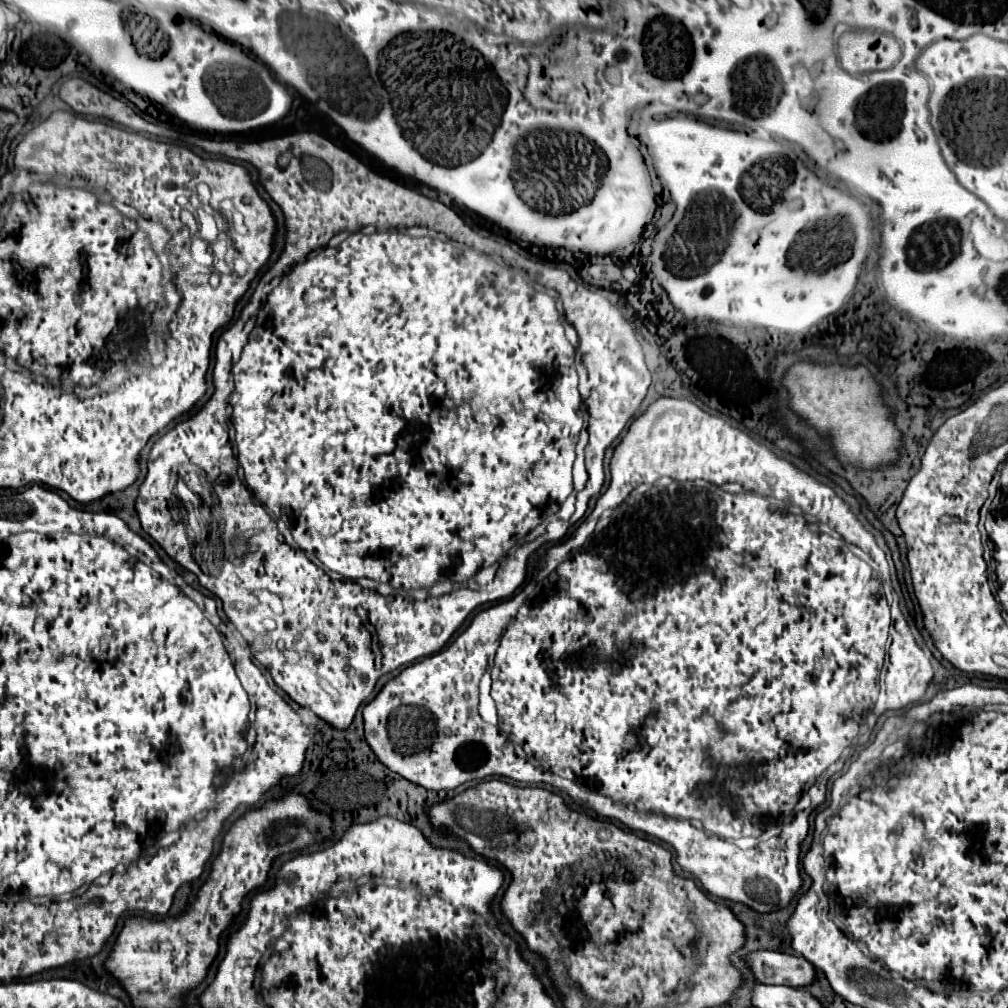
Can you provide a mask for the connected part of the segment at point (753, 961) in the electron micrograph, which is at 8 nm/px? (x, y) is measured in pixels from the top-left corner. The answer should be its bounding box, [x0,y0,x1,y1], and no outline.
[746,951,814,987]

